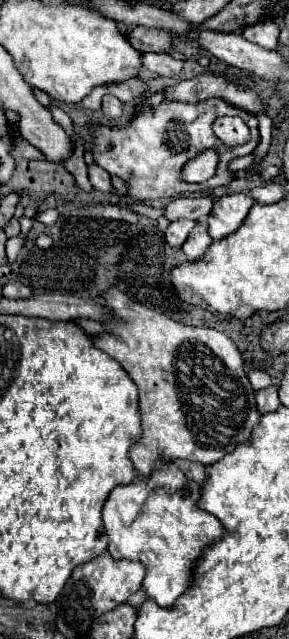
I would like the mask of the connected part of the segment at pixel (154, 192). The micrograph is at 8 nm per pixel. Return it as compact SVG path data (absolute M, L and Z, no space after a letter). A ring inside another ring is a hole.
M208 99L194 105L186 103L170 103L164 101L156 109L144 109L136 115L128 125L120 127L108 127L98 125L96 127L96 139L92 143L92 153L98 165L102 165L110 175L116 175L130 183L130 193L134 199L162 199L162 197L176 197L180 193L196 193L204 189L212 189L218 185L230 183L230 173L226 169L228 161L236 157L236 149L228 149L220 145L220 141L212 133L212 123L222 115L238 115L244 119L244 123L250 127L252 139L246 145L246 153L252 153L258 145L258 119L242 111L238 107L232 107L230 103L222 99ZM216 147L218 149L218 169L212 179L206 183L188 183L180 177L184 165L192 161L198 153Z

